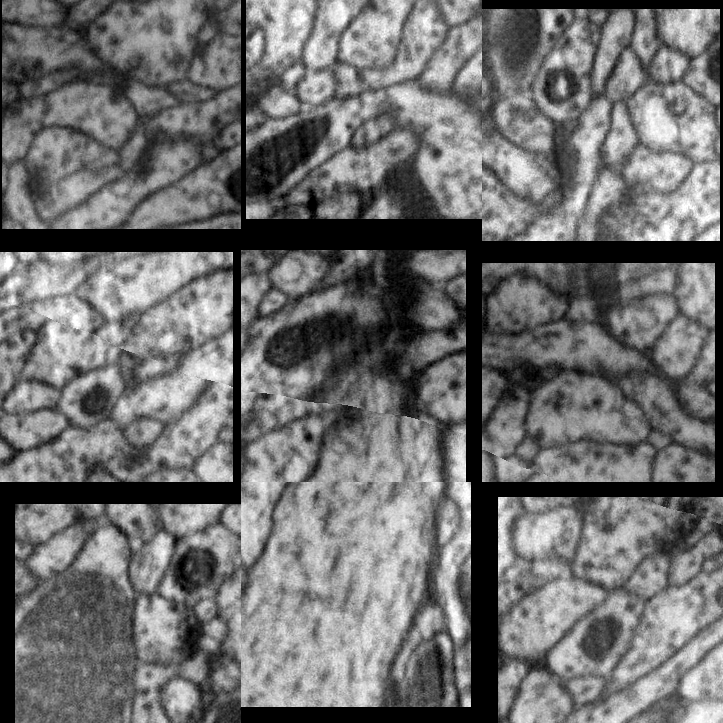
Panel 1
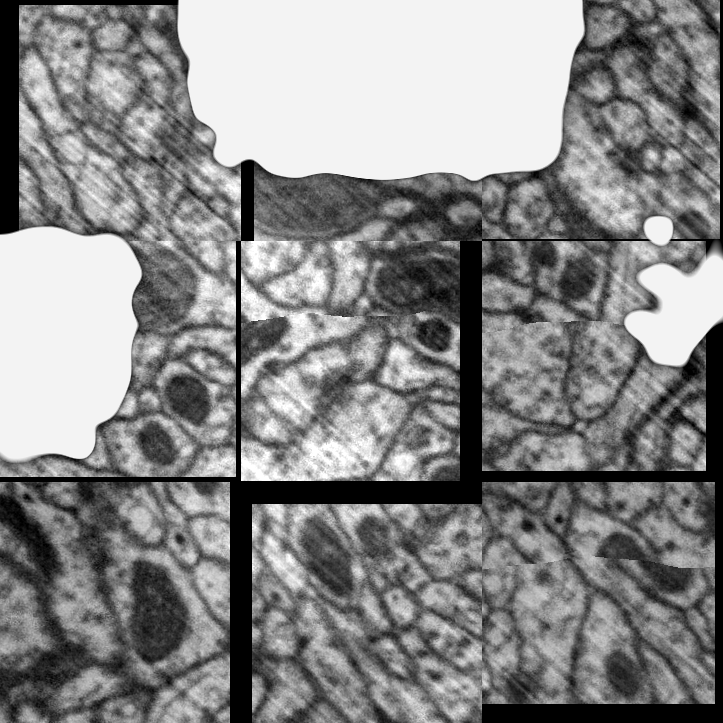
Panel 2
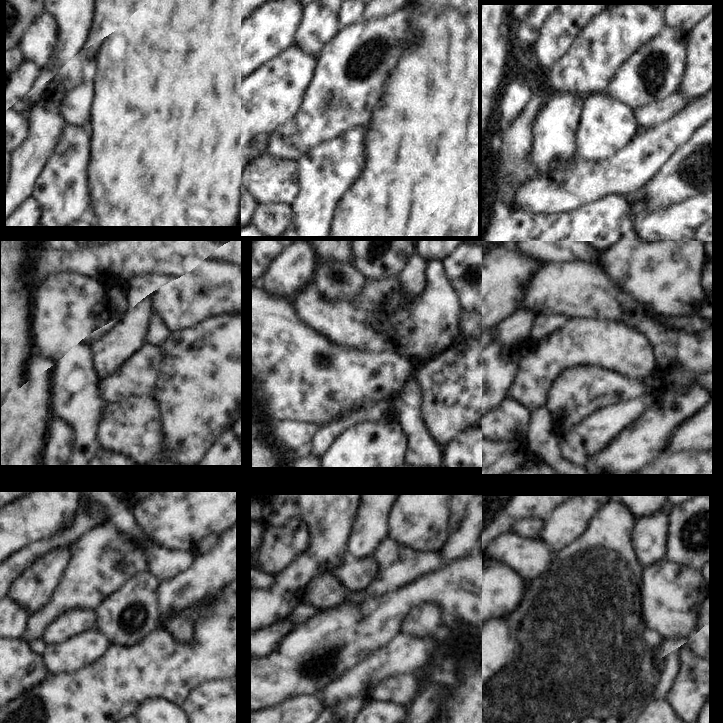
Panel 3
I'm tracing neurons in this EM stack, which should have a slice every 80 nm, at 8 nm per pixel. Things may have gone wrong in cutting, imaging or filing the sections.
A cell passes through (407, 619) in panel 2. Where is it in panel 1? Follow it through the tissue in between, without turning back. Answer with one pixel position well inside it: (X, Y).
(318, 86)

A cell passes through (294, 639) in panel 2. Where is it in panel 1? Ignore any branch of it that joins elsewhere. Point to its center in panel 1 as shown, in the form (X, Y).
(345, 209)

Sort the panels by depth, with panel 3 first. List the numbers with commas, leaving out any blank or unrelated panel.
3, 1, 2

